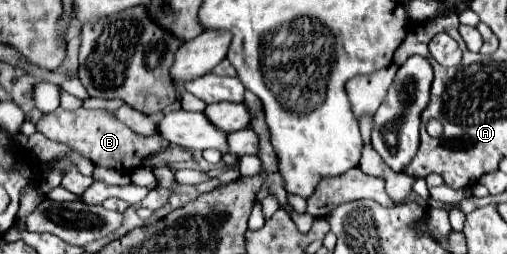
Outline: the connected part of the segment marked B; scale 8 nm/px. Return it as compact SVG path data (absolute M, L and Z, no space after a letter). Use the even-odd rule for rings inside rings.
M58 107L56 111L40 117L40 121L36 123L36 131L46 135L52 141L68 145L97 166L110 167L110 169L122 171L126 175L130 175L134 169L138 169L150 153L168 147L166 139L162 139L160 135L150 135L150 137L136 135L106 109L80 107L78 111L66 111L62 107Z

